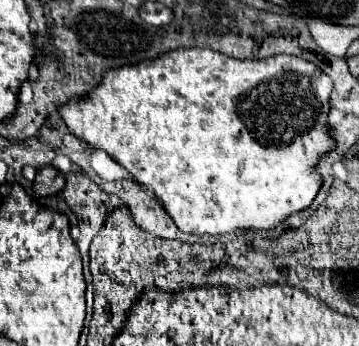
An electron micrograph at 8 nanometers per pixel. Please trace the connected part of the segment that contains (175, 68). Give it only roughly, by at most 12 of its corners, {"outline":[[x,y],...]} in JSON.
{"outline":[[177,48],[67,128],[179,230],[269,230],[319,192],[333,82]]}

